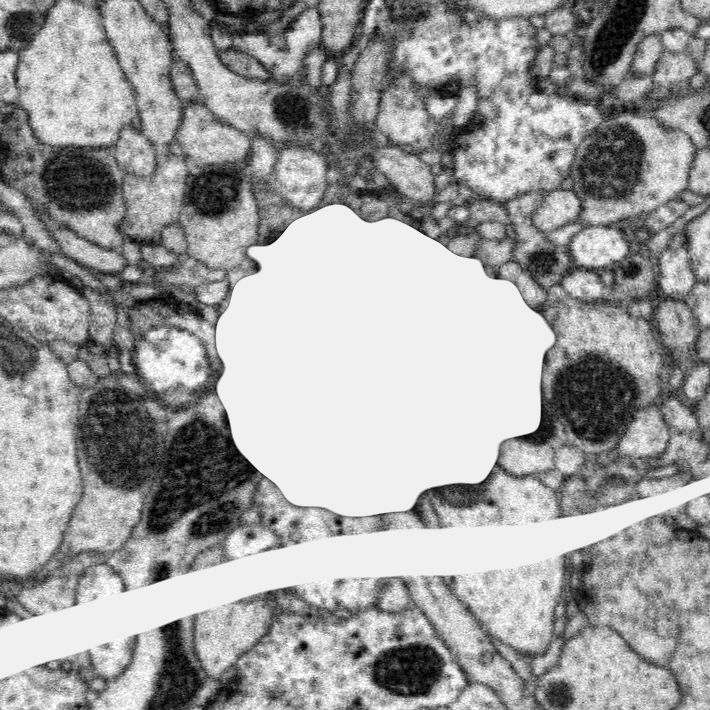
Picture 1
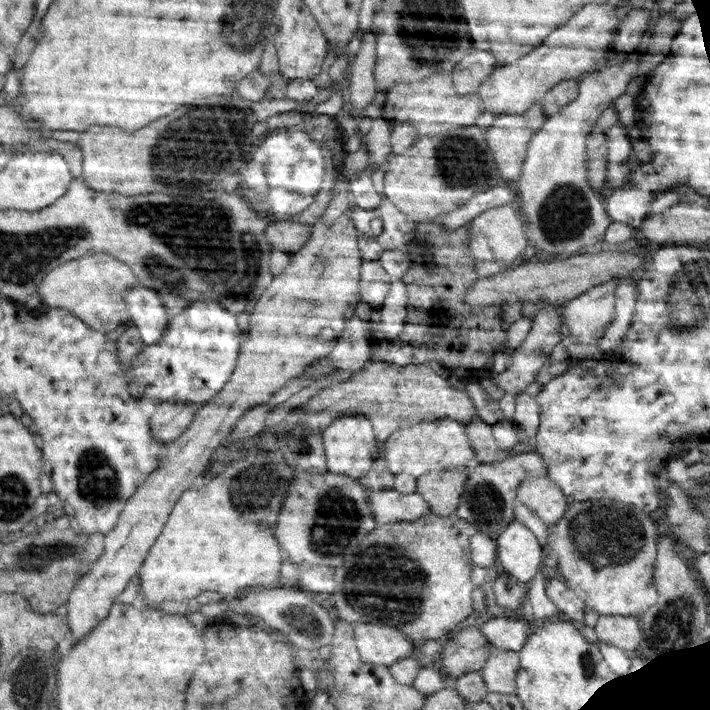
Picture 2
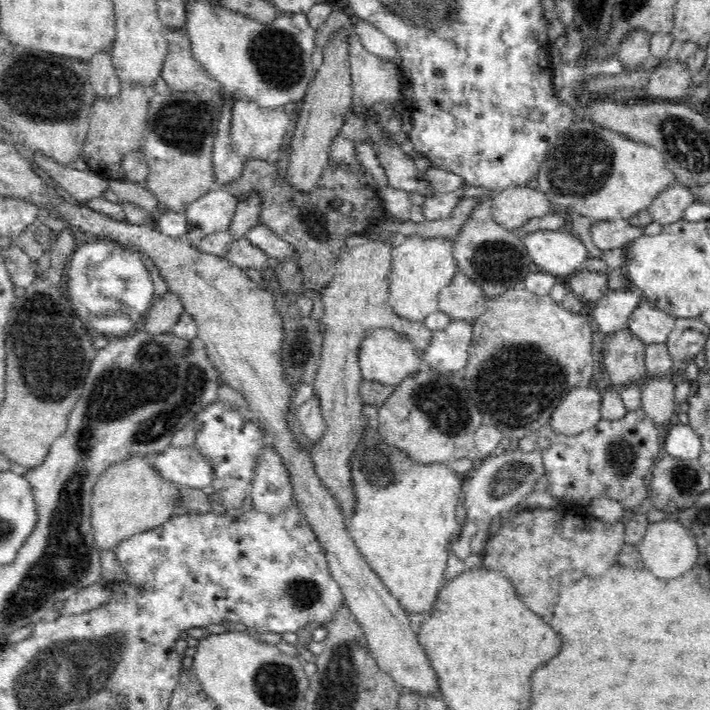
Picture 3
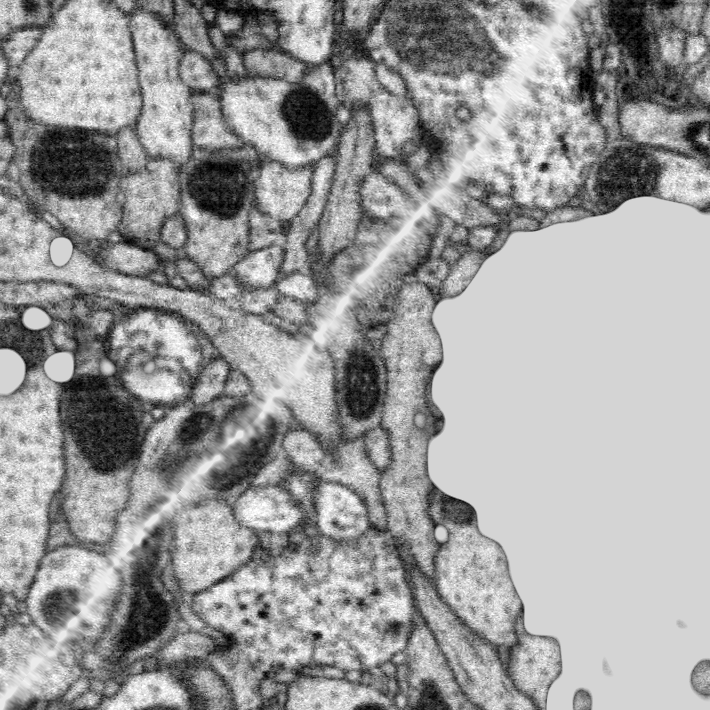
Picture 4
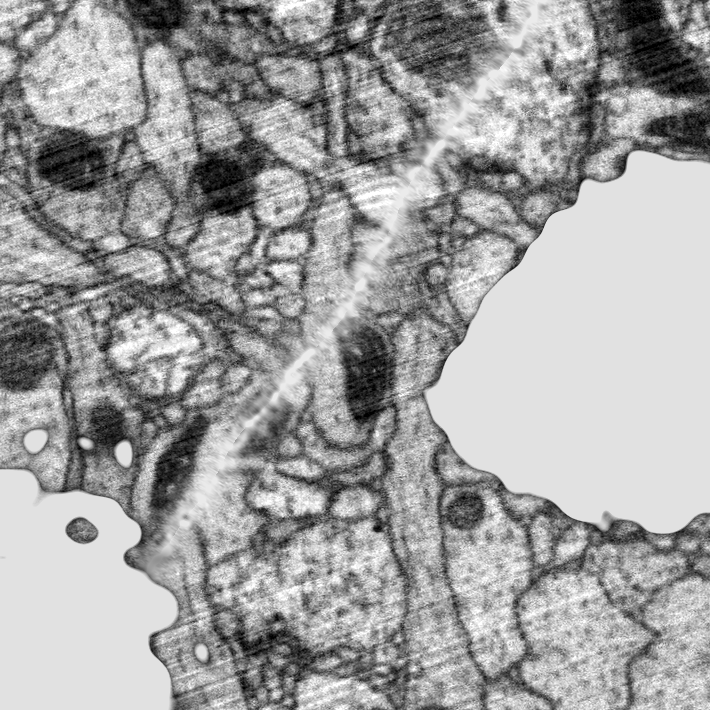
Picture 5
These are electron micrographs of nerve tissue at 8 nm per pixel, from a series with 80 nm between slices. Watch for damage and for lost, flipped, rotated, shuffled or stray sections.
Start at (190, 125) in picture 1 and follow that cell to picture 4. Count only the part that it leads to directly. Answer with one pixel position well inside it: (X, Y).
(210, 132)

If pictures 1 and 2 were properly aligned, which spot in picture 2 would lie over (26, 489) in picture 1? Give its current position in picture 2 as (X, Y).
(117, 74)

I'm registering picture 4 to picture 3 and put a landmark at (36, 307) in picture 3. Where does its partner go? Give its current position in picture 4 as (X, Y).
(84, 384)

